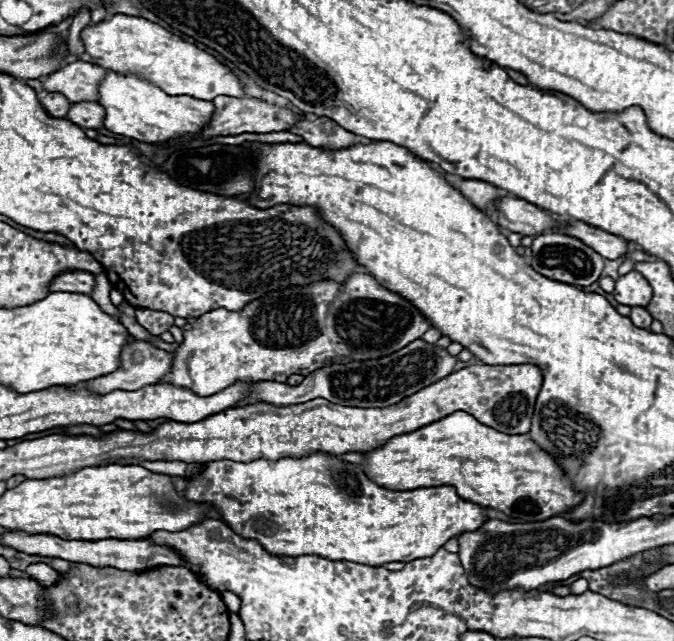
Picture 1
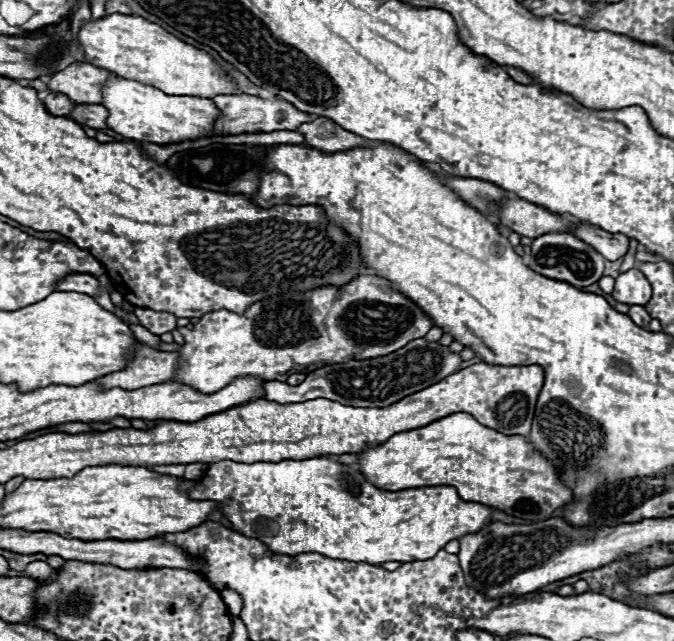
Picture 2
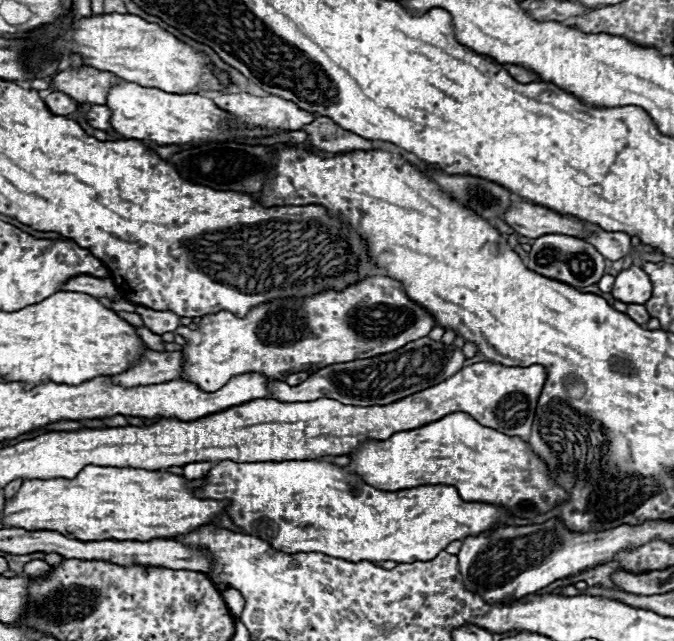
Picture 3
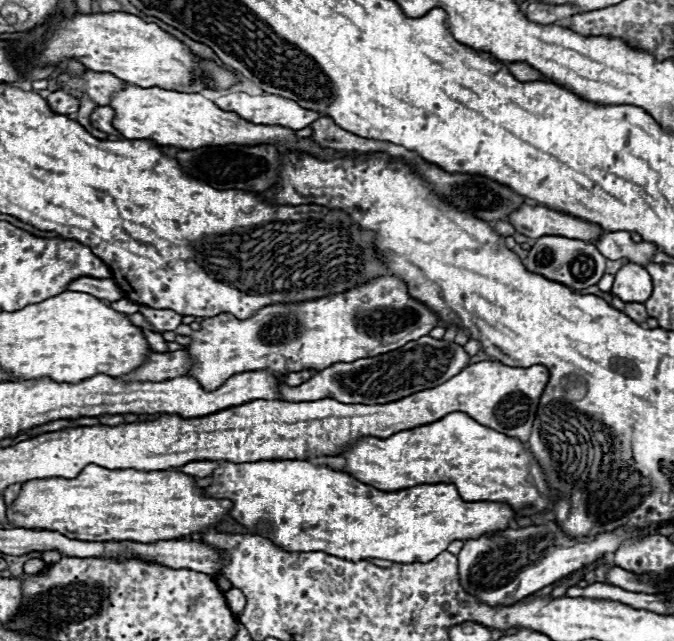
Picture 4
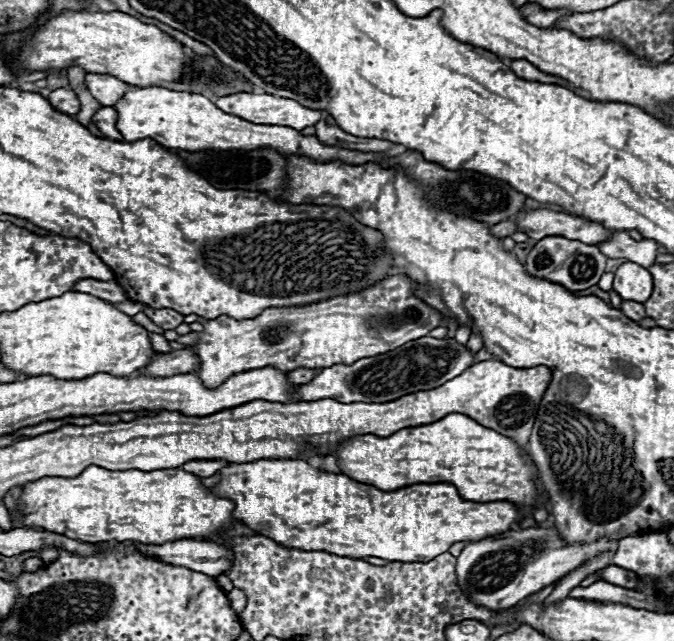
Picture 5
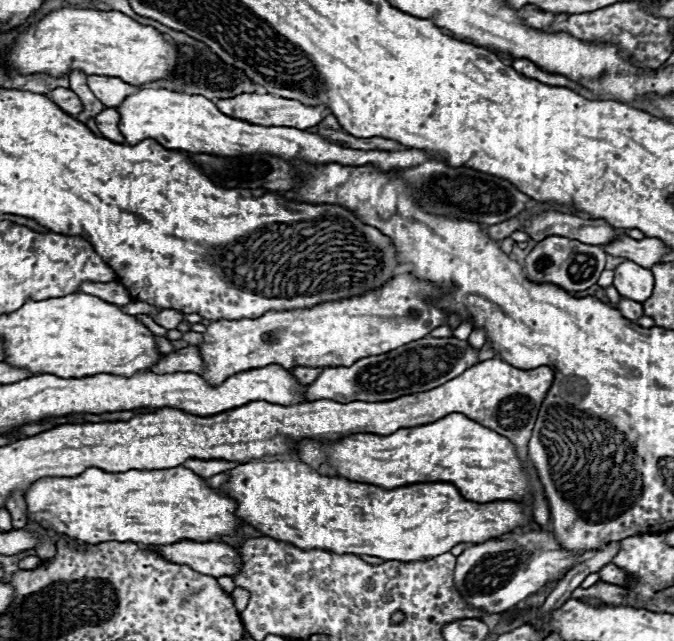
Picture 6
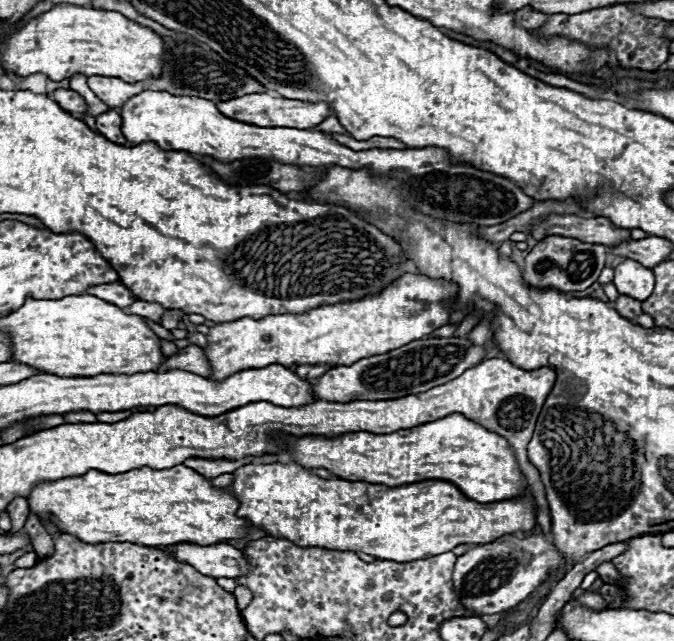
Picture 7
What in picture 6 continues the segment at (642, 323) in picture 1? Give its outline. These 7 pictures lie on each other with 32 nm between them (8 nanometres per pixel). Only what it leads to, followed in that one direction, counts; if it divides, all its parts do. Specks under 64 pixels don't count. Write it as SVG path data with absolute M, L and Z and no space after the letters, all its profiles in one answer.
M620 298L618 310L620 310L622 316L628 318L628 320L638 320L638 318L644 316L642 304L640 304L640 302L634 302L634 300L628 300L628 298Z

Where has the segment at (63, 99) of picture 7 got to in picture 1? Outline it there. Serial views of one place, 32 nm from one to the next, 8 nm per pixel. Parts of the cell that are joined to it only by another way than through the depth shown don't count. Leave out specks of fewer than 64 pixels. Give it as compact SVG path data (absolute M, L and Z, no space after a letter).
M50 92L40 102L42 102L46 114L52 116L52 118L64 118L66 112L68 112L68 108L70 108L70 102L66 100L66 96L60 96L58 92Z

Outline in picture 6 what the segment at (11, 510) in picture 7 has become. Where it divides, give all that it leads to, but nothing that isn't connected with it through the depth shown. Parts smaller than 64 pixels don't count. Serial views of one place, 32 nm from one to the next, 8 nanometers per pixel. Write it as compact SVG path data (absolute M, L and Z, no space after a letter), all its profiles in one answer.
M14 490L10 494L10 498L6 500L6 508L12 514L12 526L14 528L24 528L26 520L24 520L24 498L18 490Z

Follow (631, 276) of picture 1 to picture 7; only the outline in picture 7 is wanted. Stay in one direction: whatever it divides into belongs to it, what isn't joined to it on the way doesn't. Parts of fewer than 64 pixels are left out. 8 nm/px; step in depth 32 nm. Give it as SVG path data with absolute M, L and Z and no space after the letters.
M624 260L614 268L614 286L620 294L644 302L652 294L654 276L650 268L644 268L634 260Z

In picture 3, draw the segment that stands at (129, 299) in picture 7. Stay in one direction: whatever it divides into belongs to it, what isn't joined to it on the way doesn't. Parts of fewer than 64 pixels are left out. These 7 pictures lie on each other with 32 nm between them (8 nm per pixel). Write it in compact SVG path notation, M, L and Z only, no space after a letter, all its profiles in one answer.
M72 276L70 280L66 280L62 284L62 290L66 292L84 292L84 294L90 294L94 298L102 298L102 296L108 296L108 298L114 298L118 294L116 286L112 284L112 278L106 278L106 280L100 280L100 278L94 278L94 276Z

